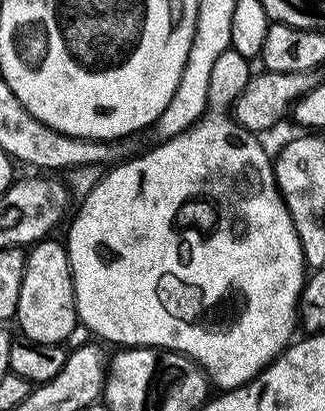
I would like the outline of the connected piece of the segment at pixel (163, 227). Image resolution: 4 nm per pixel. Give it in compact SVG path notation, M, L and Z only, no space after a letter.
M235 47L225 51L225 55L221 55L221 59L217 59L217 64L213 66L207 114L203 116L203 120L194 125L188 133L182 133L180 137L175 137L171 141L156 144L157 147L152 153L119 163L124 165L116 164L114 166L116 169L112 173L108 172L99 186L87 197L82 198L80 205L83 206L80 207L75 222L74 217L70 222L71 234L65 237L82 328L96 333L100 337L96 338L108 346L111 344L115 345L114 347L128 349L168 349L170 353L185 355L190 361L196 361L207 372L208 380L219 391L230 391L248 385L268 369L296 340L295 328L298 330L301 325L301 298L309 273L305 251L297 235L297 227L289 215L275 178L272 154L267 154L266 147L259 142L262 140L248 129L241 128L231 114L235 101L245 91L245 87L249 87L252 76L253 70L245 54L238 53L238 48Z

